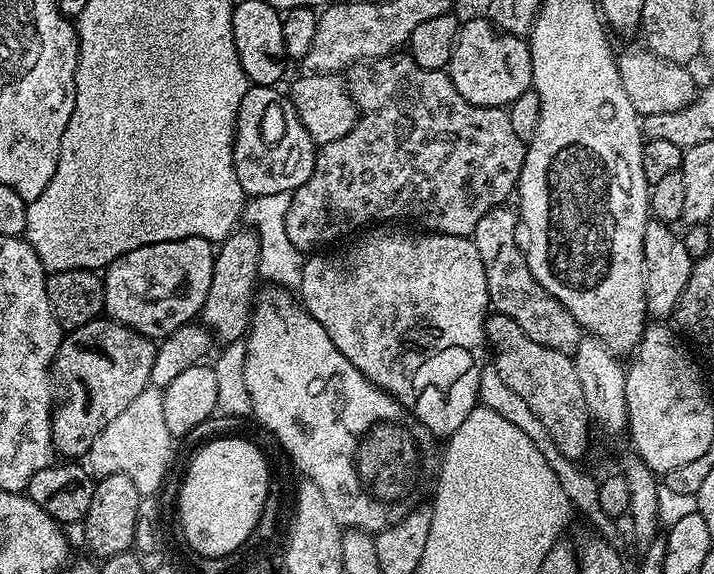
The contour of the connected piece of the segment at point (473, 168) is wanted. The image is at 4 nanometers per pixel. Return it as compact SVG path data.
M400 50L393 52L391 56L383 56L380 60L366 60L354 64L347 69L347 76L346 91L352 103L356 105L358 113L356 125L350 130L350 134L323 145L317 151L314 174L310 174L306 183L298 186L292 193L290 210L286 212L286 234L289 235L290 242L294 242L294 246L300 253L310 254L318 250L318 242L322 242L322 238L326 238L326 222L330 222L330 206L342 206L342 198L372 198L372 194L394 194L392 190L400 190L402 198L408 198L408 202L422 202L422 208L440 208L440 216L442 214L444 216L460 214L462 218L468 216L472 220L482 222L482 218L486 218L486 214L490 210L501 207L507 201L504 199L511 192L513 195L517 191L522 166L524 165L526 141L518 138L518 130L514 130L514 125L510 123L510 114L507 107L487 108L486 106L474 106L470 102L466 102L466 98L462 98L462 94L458 94L458 90L448 76L447 71L426 70L422 66L418 66L418 62L414 62L411 54L405 54Z

